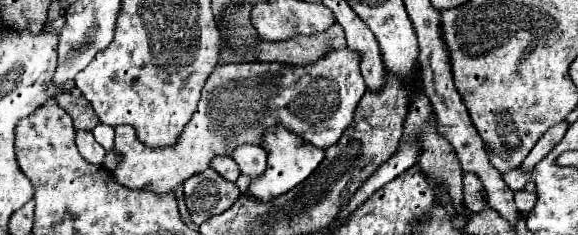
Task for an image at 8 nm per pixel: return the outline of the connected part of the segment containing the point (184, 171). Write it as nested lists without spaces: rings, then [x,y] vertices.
[[[349,46],[327,52],[309,66],[285,62],[245,62],[217,66],[205,82],[199,106],[173,146],[149,148],[139,142],[133,126],[115,128],[113,152],[119,156],[113,178],[129,190],[169,194],[193,174],[211,166],[215,156],[231,156],[237,146],[261,144],[267,128],[283,124],[317,148],[333,146],[353,122],[355,108],[367,86],[361,78],[361,54]]]

